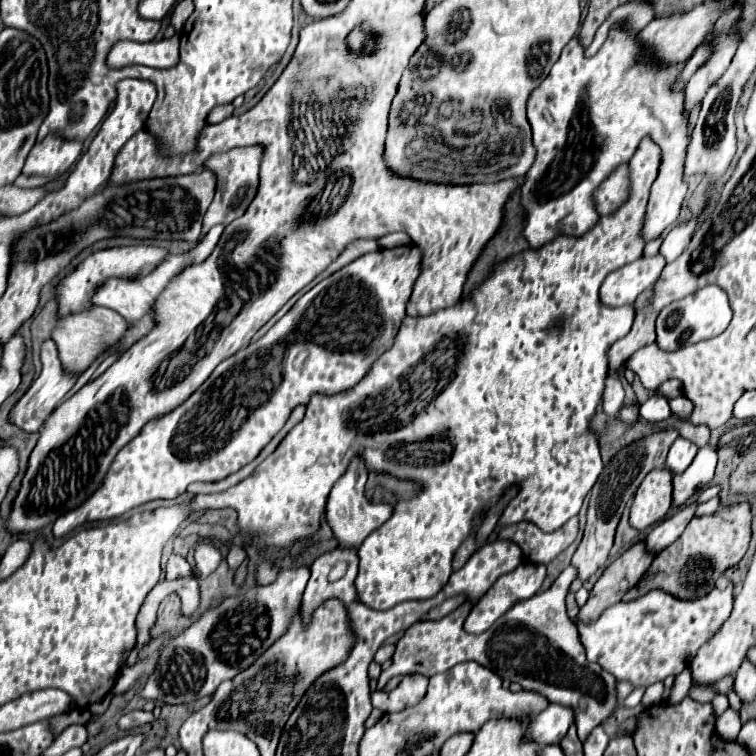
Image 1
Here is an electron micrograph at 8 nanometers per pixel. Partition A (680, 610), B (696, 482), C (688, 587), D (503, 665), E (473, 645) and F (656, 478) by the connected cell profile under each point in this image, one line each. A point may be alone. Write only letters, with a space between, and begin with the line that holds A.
A
B
C
D E
F

